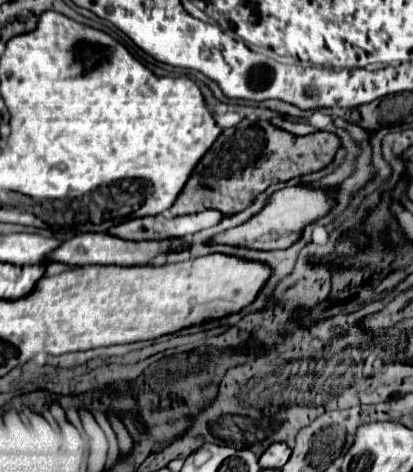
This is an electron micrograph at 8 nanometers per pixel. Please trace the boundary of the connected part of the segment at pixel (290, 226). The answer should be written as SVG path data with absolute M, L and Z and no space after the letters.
M304 185L286 187L280 191L274 191L268 199L268 203L256 215L252 215L248 221L240 223L234 229L214 235L210 239L210 245L218 243L218 245L232 245L232 247L246 247L246 249L262 249L262 251L286 249L300 237L304 225L308 225L316 217L326 215L332 205L334 205L334 201L328 197L328 191L306 189Z

